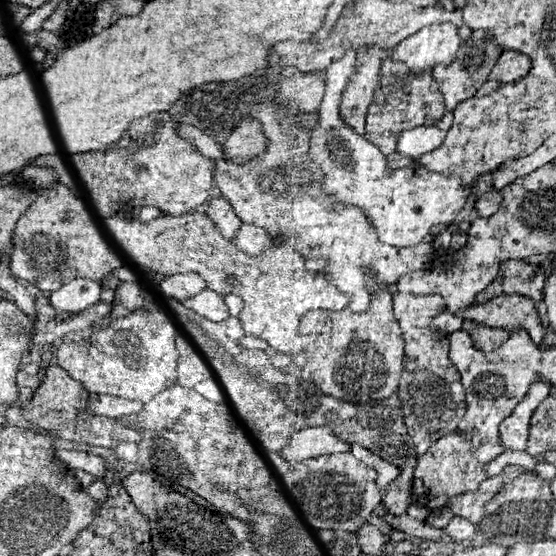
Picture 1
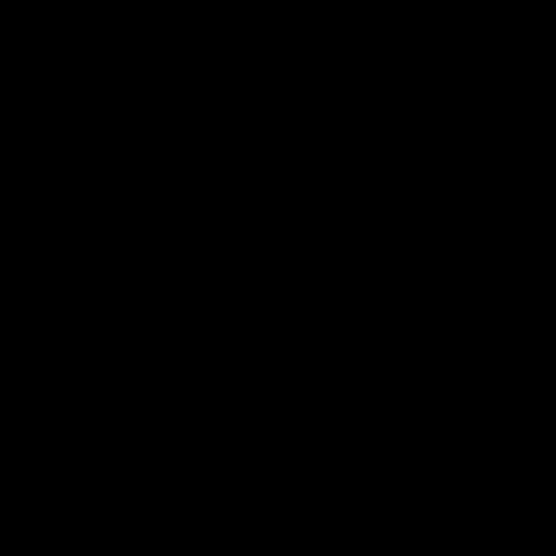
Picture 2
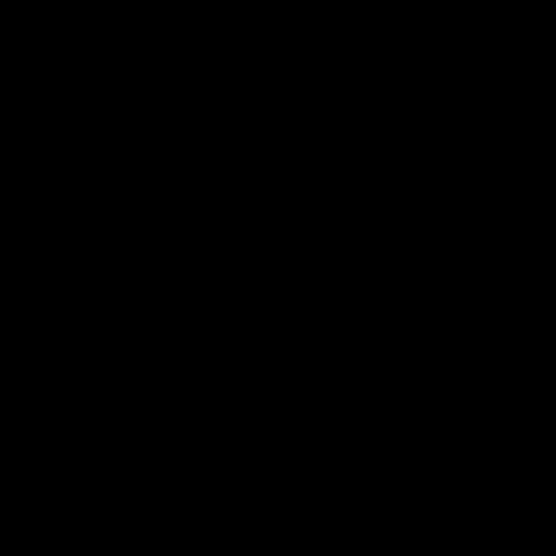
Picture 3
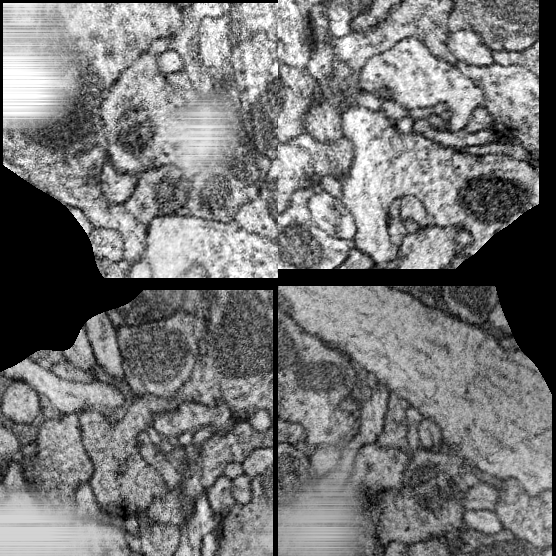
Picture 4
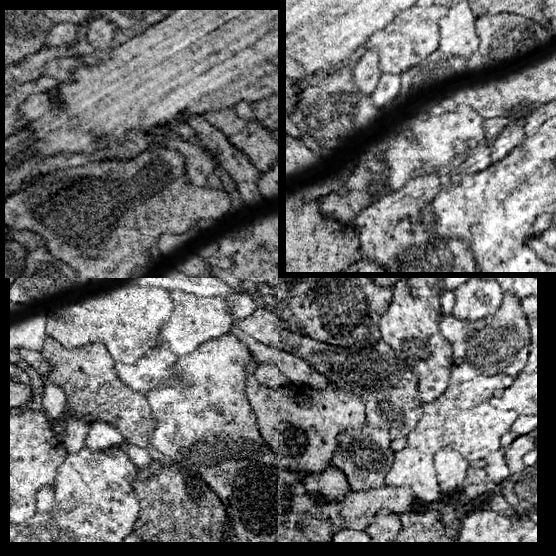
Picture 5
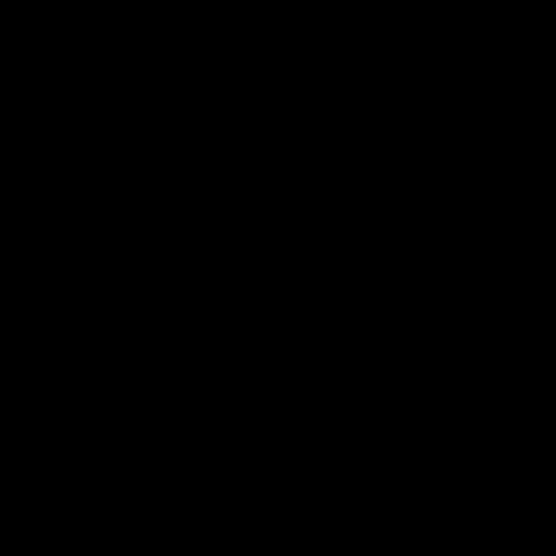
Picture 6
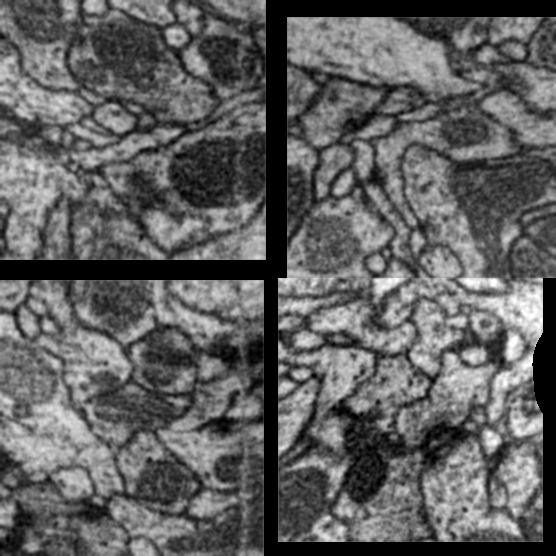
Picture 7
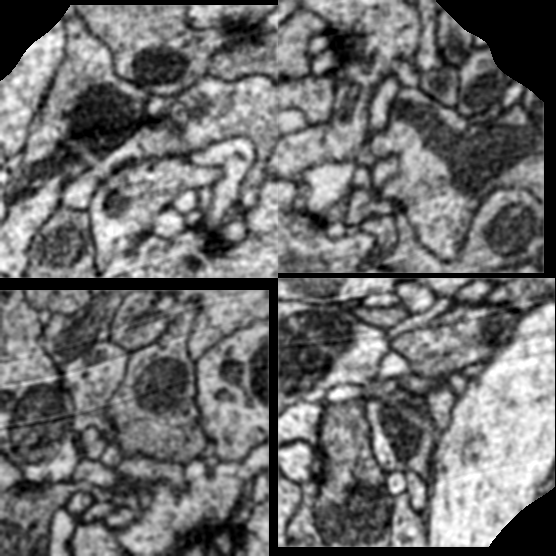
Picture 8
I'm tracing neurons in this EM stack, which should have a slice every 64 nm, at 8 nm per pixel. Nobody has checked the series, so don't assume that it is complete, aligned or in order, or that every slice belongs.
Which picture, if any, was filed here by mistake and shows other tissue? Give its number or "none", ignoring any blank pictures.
none

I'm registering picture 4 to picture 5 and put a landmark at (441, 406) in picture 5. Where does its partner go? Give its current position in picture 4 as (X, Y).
(246, 239)

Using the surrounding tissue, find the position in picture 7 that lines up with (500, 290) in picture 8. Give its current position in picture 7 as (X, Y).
(405, 108)

